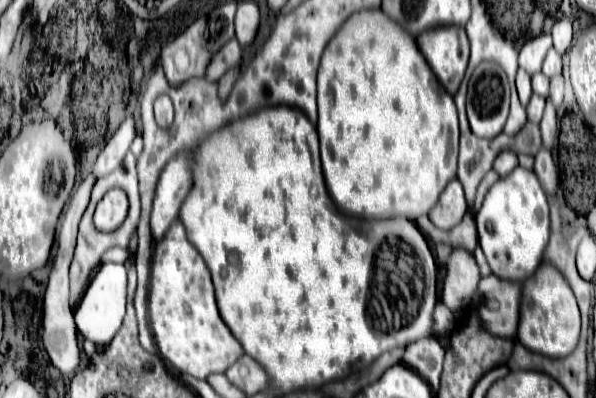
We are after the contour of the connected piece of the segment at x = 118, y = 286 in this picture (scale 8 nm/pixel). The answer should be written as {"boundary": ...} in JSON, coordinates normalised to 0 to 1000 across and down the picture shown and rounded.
{"boundary":[[[173,658],[163,673],[153,714],[146,719],[133,769],[126,774],[129,829],[163,869],[176,869],[180,859],[186,859],[186,849],[200,829],[206,794],[210,794],[210,744],[213,744],[213,678],[210,678],[210,668],[196,663],[196,658]]]}

